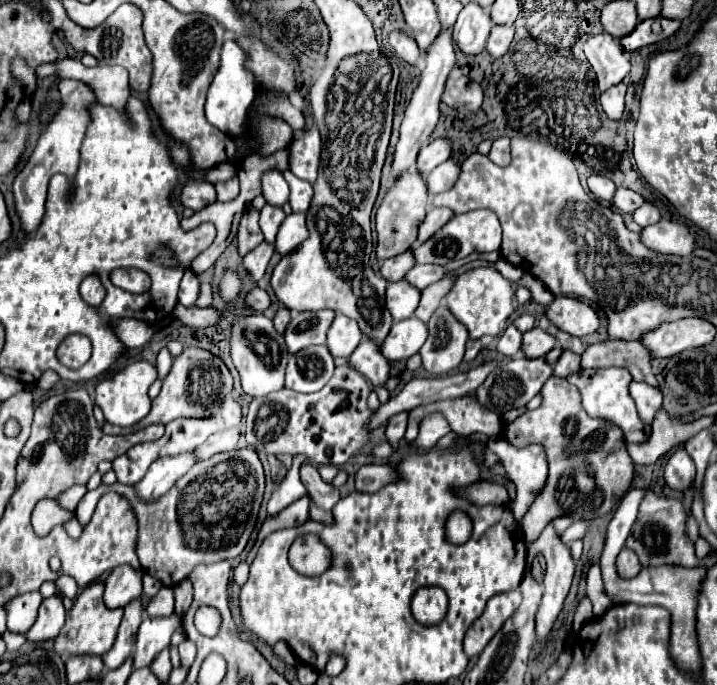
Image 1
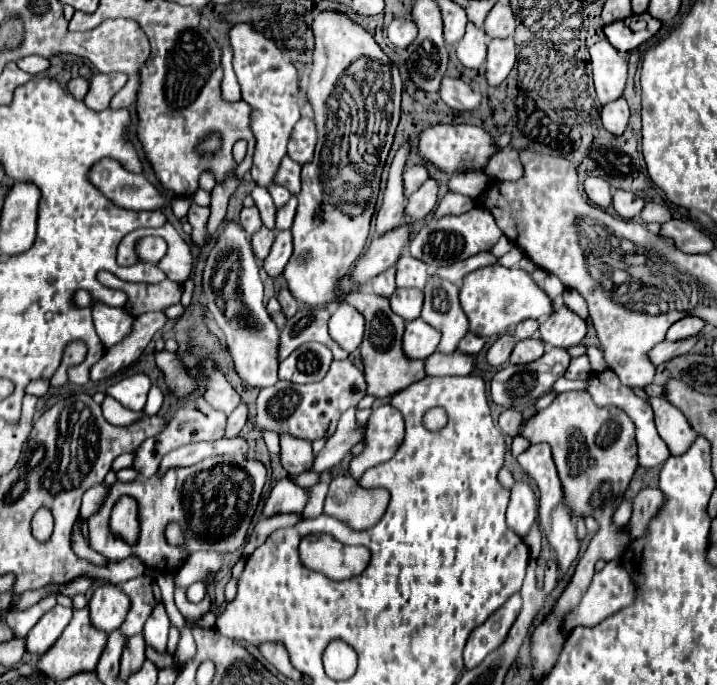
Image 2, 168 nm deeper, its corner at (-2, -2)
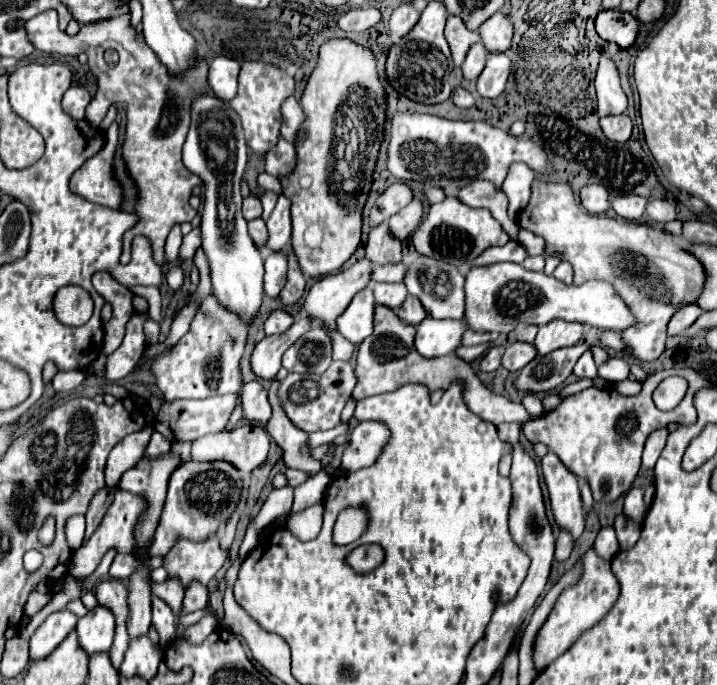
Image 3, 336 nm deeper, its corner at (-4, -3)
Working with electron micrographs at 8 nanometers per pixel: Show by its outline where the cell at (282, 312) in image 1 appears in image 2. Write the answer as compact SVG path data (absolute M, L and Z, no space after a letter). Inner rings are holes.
M286 285L282 287L282 291L280 291L280 295L278 295L278 301L280 301L280 305L282 305L282 311L284 311L286 319L290 319L290 317L298 311L298 301L290 295L290 291L286 289Z

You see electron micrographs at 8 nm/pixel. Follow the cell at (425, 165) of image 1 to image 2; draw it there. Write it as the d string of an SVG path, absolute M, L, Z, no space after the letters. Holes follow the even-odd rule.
M410 165L408 171L404 173L404 187L406 187L406 197L414 193L428 177L428 167L426 165Z

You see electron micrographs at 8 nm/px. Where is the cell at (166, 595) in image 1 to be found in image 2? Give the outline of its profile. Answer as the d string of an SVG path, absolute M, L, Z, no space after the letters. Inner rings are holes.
M194 553L192 559L188 559L188 563L184 565L184 569L180 569L174 577L174 585L176 587L188 587L194 581L204 579L204 573L210 569L218 571L220 569L220 561L222 555L216 553Z

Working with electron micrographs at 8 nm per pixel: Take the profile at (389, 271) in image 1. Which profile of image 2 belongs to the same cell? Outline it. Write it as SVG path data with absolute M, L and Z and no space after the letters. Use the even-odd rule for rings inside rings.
M390 267L388 271L384 271L384 273L380 273L380 275L376 275L372 279L372 291L382 295L382 297L390 297L394 293L394 289L396 289L394 279L396 279L396 269Z

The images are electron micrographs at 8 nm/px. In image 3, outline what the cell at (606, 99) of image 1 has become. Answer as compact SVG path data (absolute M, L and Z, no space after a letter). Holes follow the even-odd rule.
M628 114L600 118L600 126L602 126L604 136L614 142L626 142L632 134L632 120Z

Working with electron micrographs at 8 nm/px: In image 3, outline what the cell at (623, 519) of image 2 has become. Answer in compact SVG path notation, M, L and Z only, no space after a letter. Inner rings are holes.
M632 488L624 500L624 514L630 516L632 520L642 522L646 516L646 504L644 504L644 490L642 488Z

